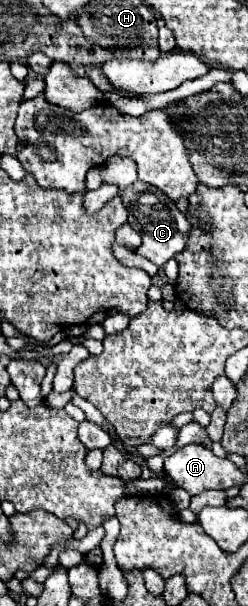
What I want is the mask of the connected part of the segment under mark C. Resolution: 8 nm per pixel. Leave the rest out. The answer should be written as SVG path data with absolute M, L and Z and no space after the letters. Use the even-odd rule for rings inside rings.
M140 179L132 187L120 191L118 195L120 195L124 207L128 209L128 221L132 225L132 229L136 229L142 235L142 243L140 243L138 249L134 249L134 253L138 253L138 255L150 259L154 265L162 267L168 259L172 259L176 253L182 251L182 247L188 241L190 223L176 209L172 199L164 197L162 191L158 191L156 187L144 183Z

